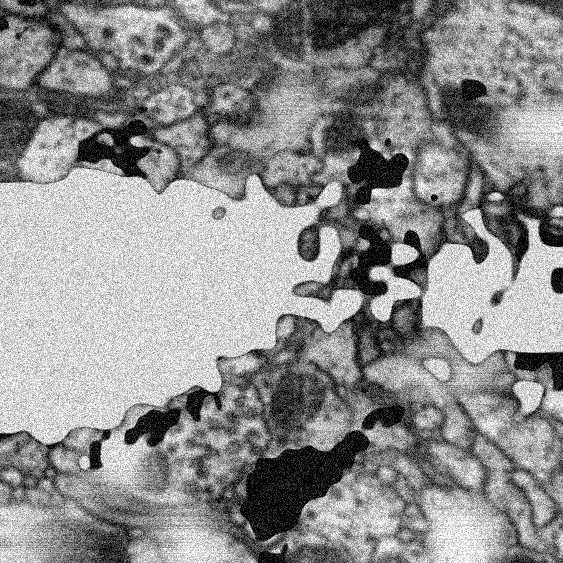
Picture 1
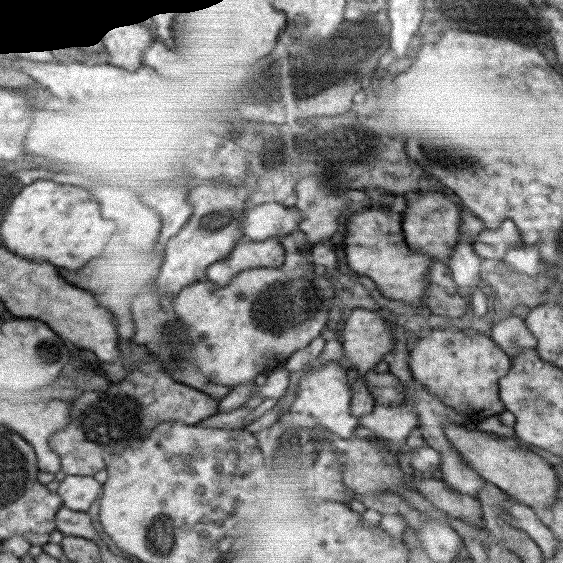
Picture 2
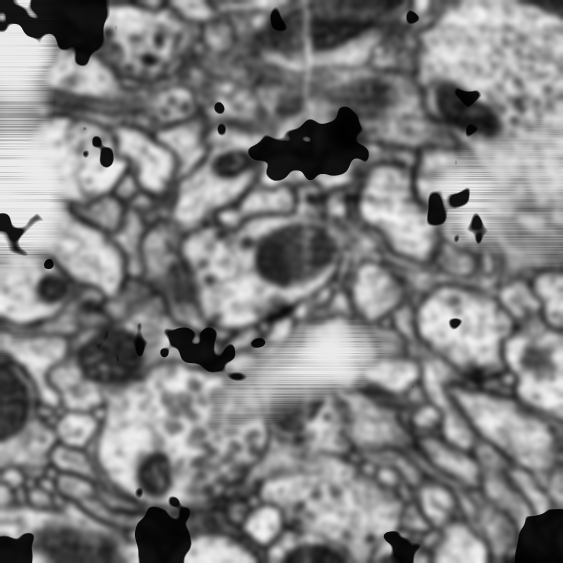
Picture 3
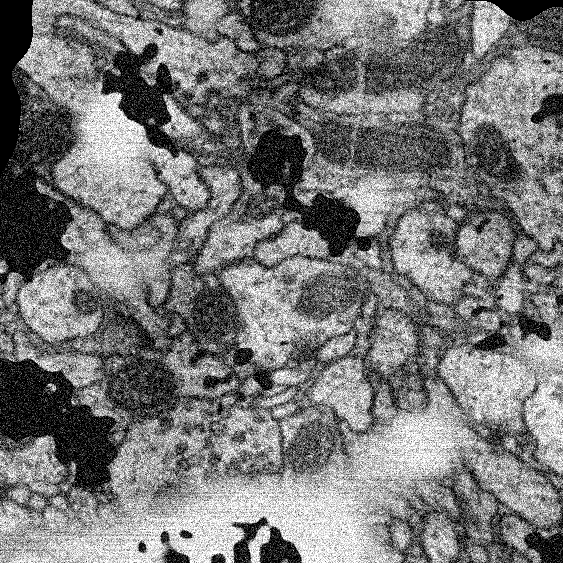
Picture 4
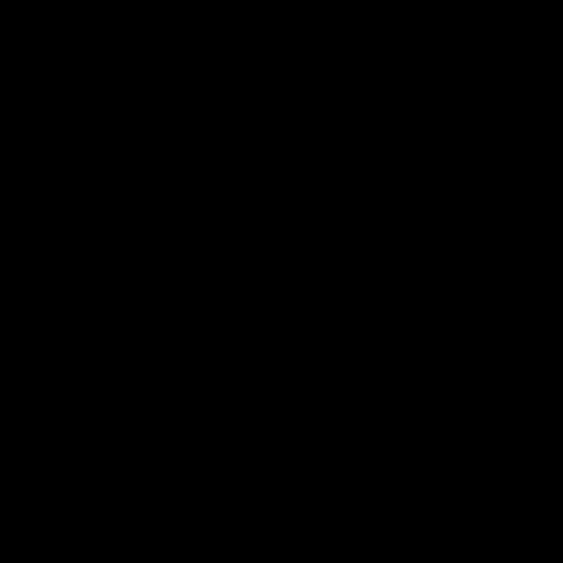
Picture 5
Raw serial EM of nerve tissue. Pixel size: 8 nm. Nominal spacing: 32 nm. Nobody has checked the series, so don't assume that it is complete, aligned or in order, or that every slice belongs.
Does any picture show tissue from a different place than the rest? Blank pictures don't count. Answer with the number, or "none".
none

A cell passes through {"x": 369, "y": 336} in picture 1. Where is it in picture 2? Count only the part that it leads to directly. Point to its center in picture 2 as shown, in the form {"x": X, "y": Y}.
{"x": 363, "y": 403}

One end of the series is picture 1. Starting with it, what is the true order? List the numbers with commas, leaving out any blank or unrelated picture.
1, 3, 2, 4

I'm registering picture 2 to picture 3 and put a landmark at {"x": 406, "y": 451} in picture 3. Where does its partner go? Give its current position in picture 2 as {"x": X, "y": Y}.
{"x": 409, "y": 496}

